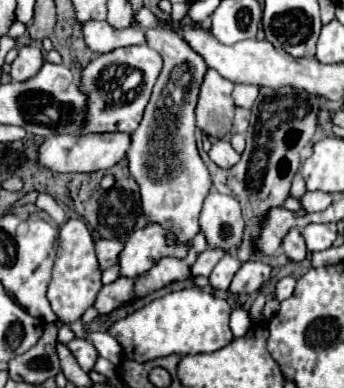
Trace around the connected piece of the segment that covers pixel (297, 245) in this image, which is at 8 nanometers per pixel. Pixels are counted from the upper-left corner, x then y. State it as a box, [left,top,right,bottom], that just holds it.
[282,228,306,262]

